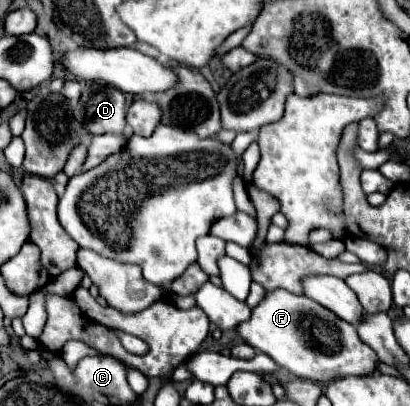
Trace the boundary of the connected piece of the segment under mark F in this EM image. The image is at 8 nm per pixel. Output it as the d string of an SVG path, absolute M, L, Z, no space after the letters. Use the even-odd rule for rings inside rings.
M274 289L252 309L252 317L236 327L236 333L256 351L270 355L292 375L312 381L330 381L348 375L370 375L376 369L376 353L358 335L356 327L336 317L306 295Z

